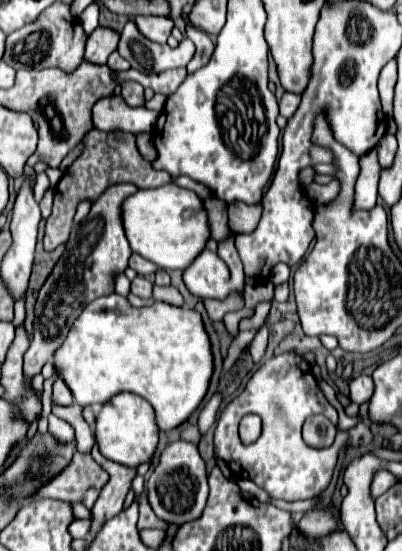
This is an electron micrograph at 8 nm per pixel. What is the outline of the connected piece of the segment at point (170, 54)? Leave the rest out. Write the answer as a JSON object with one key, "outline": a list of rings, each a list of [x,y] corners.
{"outline":[[[127,22],[127,26],[121,30],[117,52],[129,60],[131,68],[143,74],[155,74],[171,68],[185,68],[195,54],[195,46],[189,38],[183,38],[177,48],[149,42],[145,36],[141,36],[133,22]]]}

